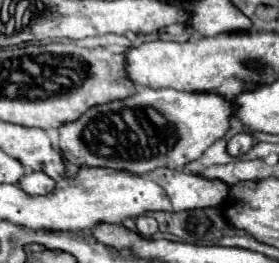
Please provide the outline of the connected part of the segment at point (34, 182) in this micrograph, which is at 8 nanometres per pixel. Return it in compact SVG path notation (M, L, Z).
M29 172L19 180L19 186L27 194L49 194L55 186L55 182L41 172Z

